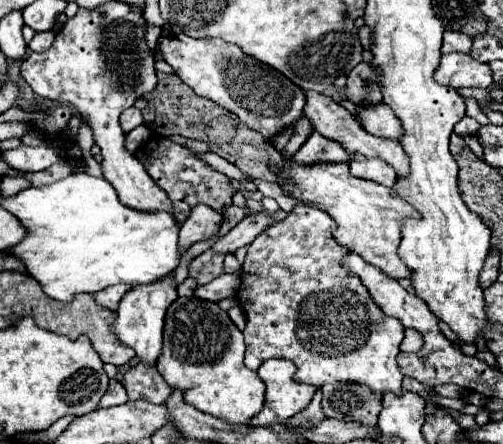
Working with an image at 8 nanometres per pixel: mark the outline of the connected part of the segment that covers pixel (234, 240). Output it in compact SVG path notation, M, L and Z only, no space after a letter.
M263 197L261 203L263 203L261 211L247 215L241 223L237 223L225 237L221 237L213 245L217 253L235 253L239 247L247 247L259 233L267 229L267 225L273 221L273 215L279 211L279 205L267 197Z

